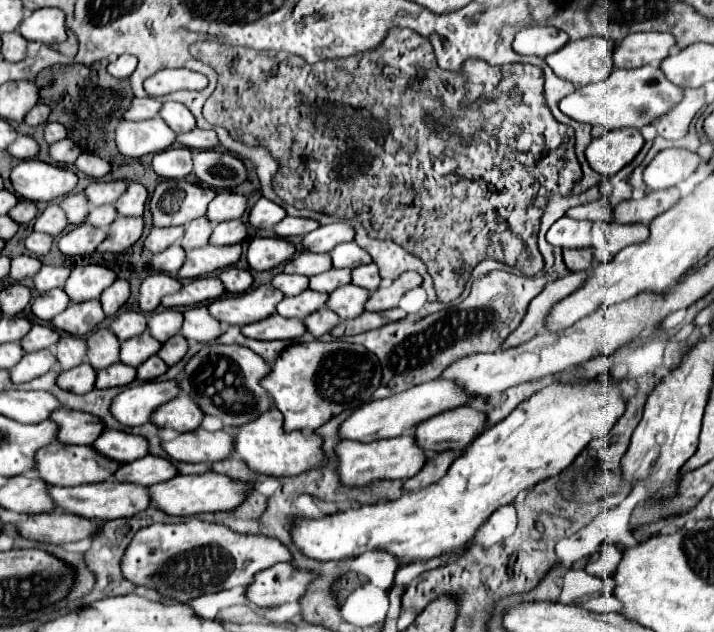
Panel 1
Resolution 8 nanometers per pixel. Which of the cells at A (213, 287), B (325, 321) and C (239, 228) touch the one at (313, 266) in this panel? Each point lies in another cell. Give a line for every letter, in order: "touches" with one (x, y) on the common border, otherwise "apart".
A: apart
B: apart
C: apart

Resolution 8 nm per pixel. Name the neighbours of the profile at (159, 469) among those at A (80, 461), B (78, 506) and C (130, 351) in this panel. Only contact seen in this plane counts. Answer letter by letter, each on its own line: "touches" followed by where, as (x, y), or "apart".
A: touches (116, 470)
B: touches (131, 482)
C: apart

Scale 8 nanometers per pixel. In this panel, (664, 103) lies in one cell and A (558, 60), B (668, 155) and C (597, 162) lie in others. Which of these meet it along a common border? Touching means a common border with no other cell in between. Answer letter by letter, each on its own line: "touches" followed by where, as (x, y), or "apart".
A: touches (597, 81)
B: apart
C: touches (622, 128)

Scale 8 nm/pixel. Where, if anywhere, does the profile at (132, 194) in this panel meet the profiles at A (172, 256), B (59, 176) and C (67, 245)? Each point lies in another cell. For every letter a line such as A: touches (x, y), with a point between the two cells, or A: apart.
A: apart
B: apart
C: apart

